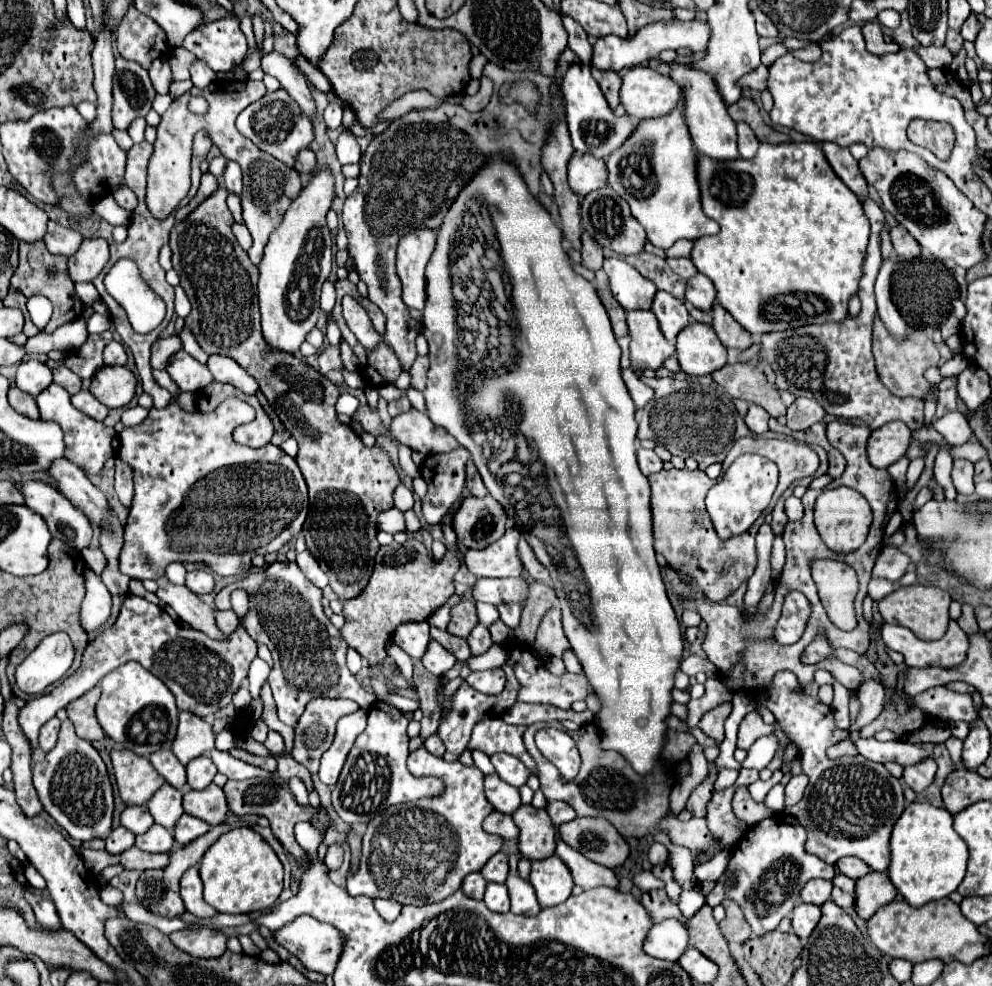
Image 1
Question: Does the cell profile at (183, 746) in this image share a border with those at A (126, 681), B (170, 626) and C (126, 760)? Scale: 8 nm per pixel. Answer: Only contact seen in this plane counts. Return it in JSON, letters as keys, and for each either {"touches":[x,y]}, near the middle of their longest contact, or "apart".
{"A":{"touches":[176,729]},"B":{"touches":[194,714]},"C":"apart"}

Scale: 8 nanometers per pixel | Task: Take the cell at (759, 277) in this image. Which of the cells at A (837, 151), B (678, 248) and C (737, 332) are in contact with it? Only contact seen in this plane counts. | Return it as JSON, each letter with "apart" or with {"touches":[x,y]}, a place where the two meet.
{"A":{"touches":[838,176]},"B":{"touches":[691,249]},"C":{"touches":[736,320]}}

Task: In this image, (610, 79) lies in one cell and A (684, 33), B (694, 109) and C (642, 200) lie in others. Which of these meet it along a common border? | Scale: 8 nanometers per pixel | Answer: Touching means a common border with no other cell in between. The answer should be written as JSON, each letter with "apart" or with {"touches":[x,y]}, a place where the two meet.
{"A":{"touches":[605,69]},"B":"apart","C":"apart"}

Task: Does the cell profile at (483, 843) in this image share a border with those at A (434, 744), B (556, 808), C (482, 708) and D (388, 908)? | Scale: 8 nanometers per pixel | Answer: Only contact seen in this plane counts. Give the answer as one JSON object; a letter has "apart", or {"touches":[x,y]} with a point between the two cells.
{"A":{"touches":[431,752]},"B":"apart","C":{"touches":[449,761]},"D":{"touches":[389,899]}}

